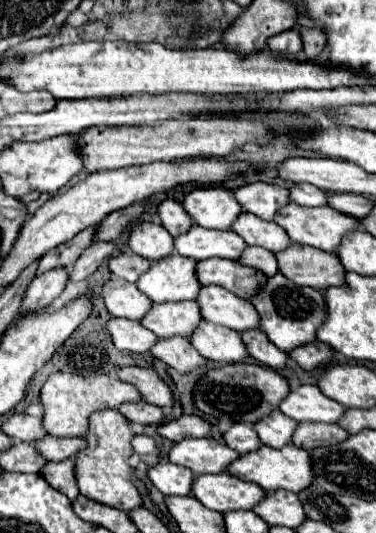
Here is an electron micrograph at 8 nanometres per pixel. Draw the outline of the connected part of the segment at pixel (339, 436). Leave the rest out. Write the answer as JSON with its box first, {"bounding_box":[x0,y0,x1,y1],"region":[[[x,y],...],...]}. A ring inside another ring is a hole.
{"bounding_box":[293,424,347,450],"region":[[[299,424],[293,434],[293,444],[303,450],[313,450],[317,446],[333,446],[347,440],[345,428],[339,424]]]}

